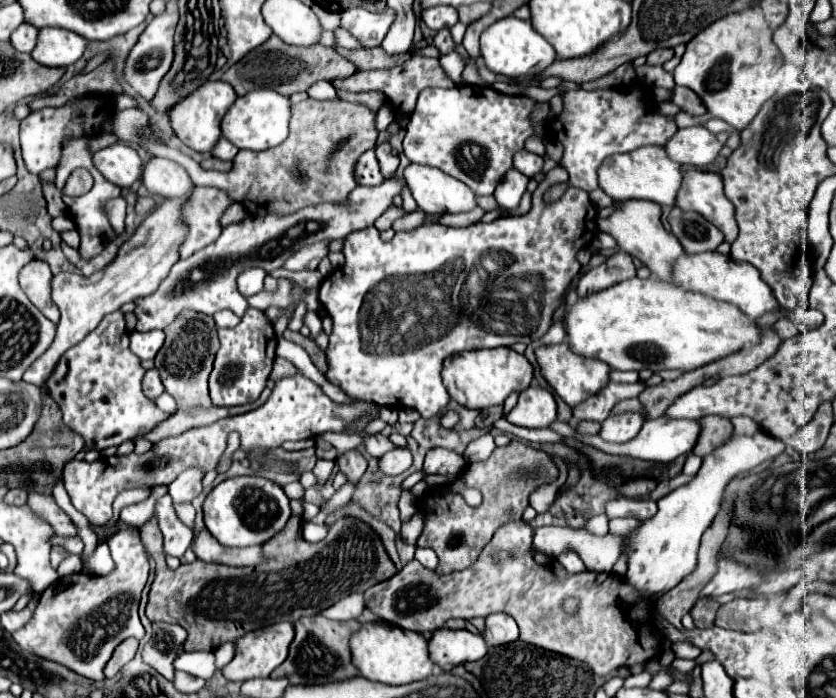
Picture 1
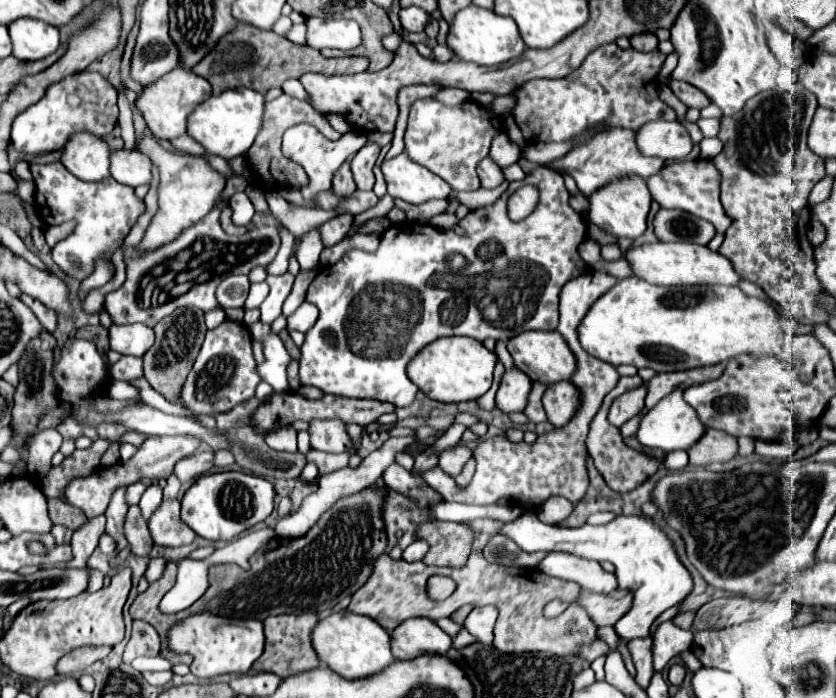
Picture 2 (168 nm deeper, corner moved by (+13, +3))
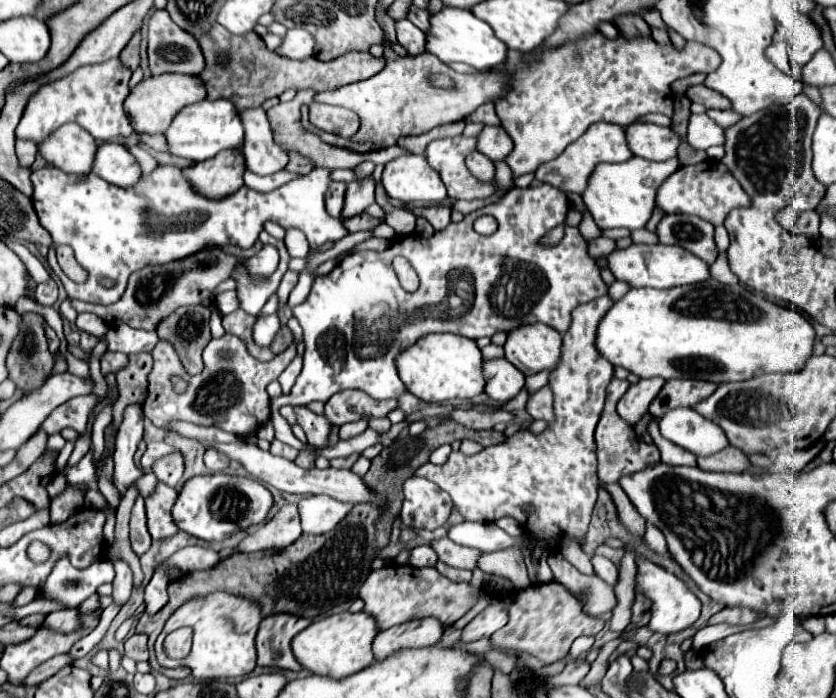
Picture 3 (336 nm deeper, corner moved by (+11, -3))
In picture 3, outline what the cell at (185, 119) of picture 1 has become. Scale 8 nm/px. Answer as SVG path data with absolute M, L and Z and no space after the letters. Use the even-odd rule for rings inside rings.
M161 74L151 76L147 80L141 80L131 94L125 100L125 112L131 120L131 126L139 134L163 134L171 120L177 116L177 112L189 104L195 104L207 96L207 90L203 88L203 82L199 76L185 76L185 74Z

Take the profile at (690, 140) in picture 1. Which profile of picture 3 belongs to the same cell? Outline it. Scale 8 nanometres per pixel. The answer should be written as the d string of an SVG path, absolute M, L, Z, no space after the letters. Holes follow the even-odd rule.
M631 124L625 130L627 144L635 156L647 160L669 160L677 156L677 148L681 144L679 136L665 126L657 124Z

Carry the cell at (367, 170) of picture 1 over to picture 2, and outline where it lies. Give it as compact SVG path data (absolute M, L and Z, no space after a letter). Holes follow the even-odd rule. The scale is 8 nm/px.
M349 160L341 164L341 168L335 172L335 178L333 178L333 186L331 186L333 194L339 196L339 198L345 198L349 194L355 192L355 186L353 186L353 174L349 170Z

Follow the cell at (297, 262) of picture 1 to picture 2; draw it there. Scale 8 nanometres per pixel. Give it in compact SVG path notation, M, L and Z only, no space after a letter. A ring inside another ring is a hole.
M341 214L341 216L321 224L319 230L321 230L321 238L323 238L325 246L333 246L339 240L343 240L351 226L353 226L353 216L351 214Z

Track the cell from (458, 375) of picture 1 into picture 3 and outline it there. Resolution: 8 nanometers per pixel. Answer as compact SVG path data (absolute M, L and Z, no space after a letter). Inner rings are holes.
M429 334L413 344L397 358L399 378L411 394L425 402L447 402L447 400L471 400L485 390L483 380L483 354L479 346L465 336L457 334Z

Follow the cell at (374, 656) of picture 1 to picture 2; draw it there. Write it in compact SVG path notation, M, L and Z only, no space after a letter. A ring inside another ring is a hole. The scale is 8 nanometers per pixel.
M335 612L323 620L317 622L317 626L311 632L311 642L317 658L337 672L343 678L365 678L369 674L381 672L385 666L393 664L391 656L391 636L385 628L381 628L373 618L361 616L355 612Z

